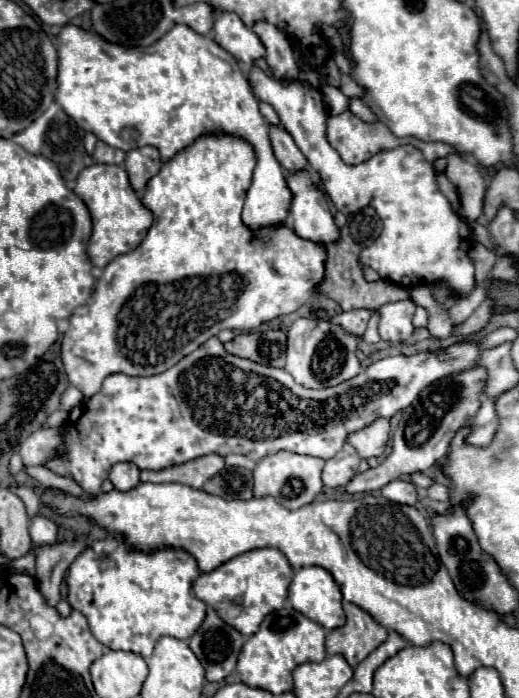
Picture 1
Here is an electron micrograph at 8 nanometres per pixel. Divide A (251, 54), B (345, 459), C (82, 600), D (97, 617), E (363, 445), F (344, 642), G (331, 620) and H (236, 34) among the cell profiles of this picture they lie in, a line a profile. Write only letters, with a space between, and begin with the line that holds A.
A H
B
C D
E
F
G

